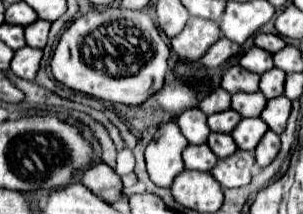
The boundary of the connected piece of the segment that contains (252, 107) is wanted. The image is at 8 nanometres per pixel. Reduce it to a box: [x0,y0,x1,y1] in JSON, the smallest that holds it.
[232,92,266,118]

